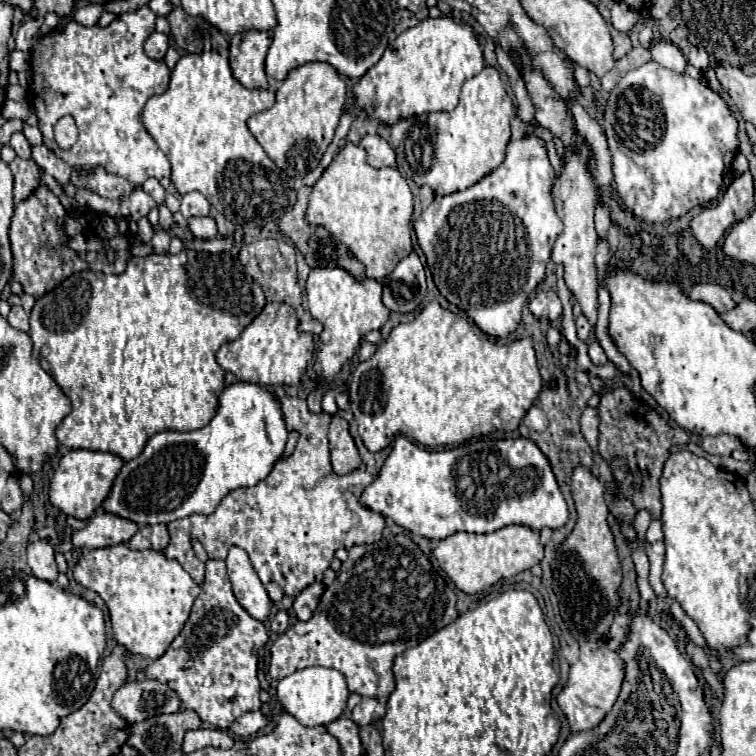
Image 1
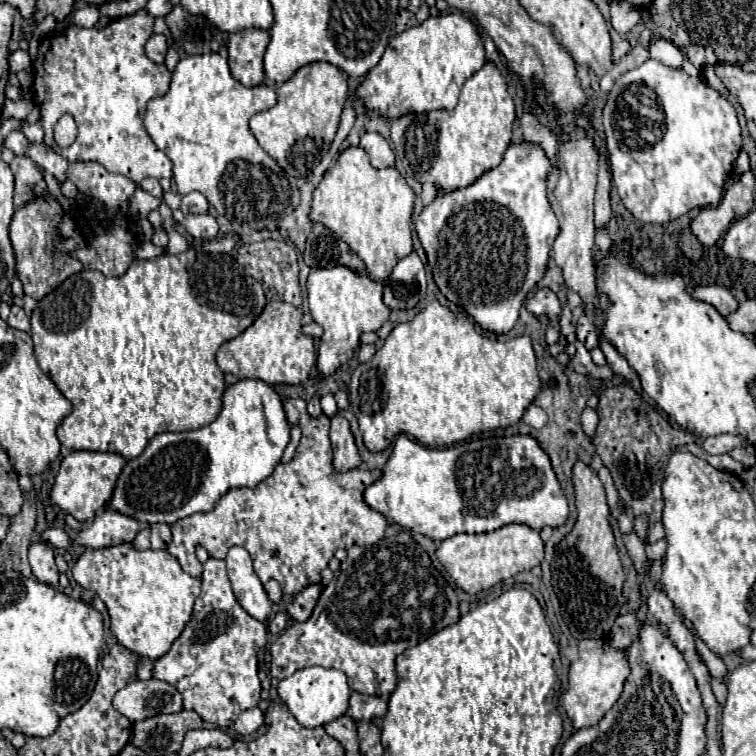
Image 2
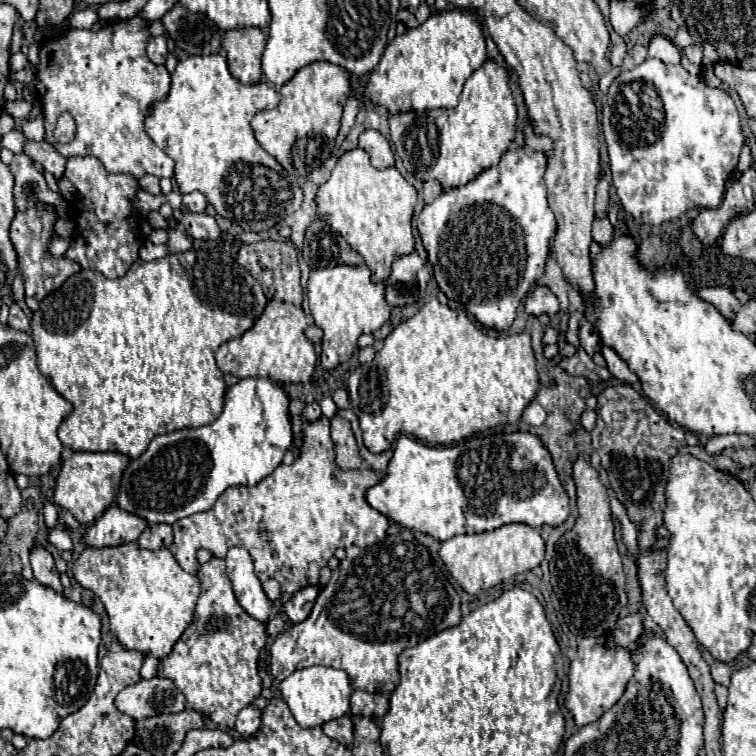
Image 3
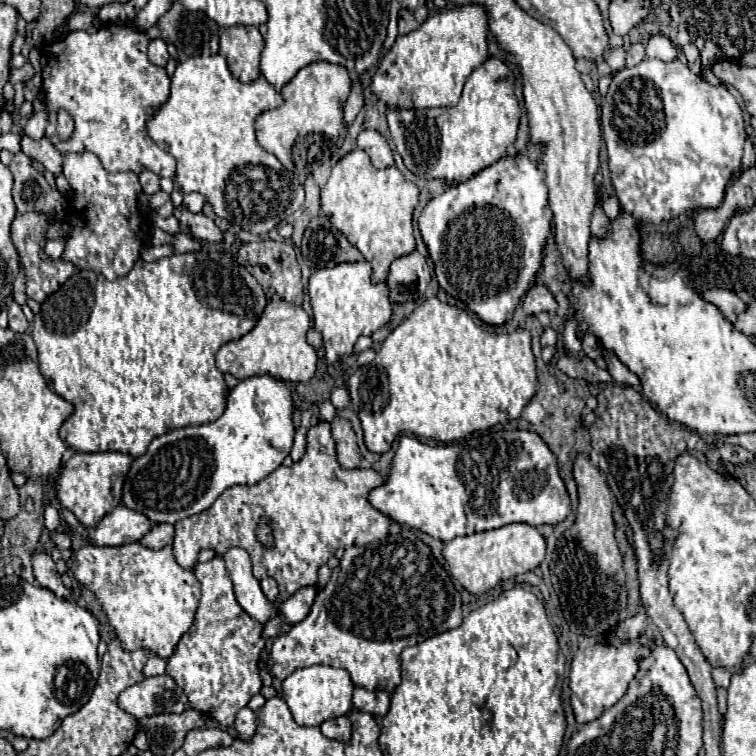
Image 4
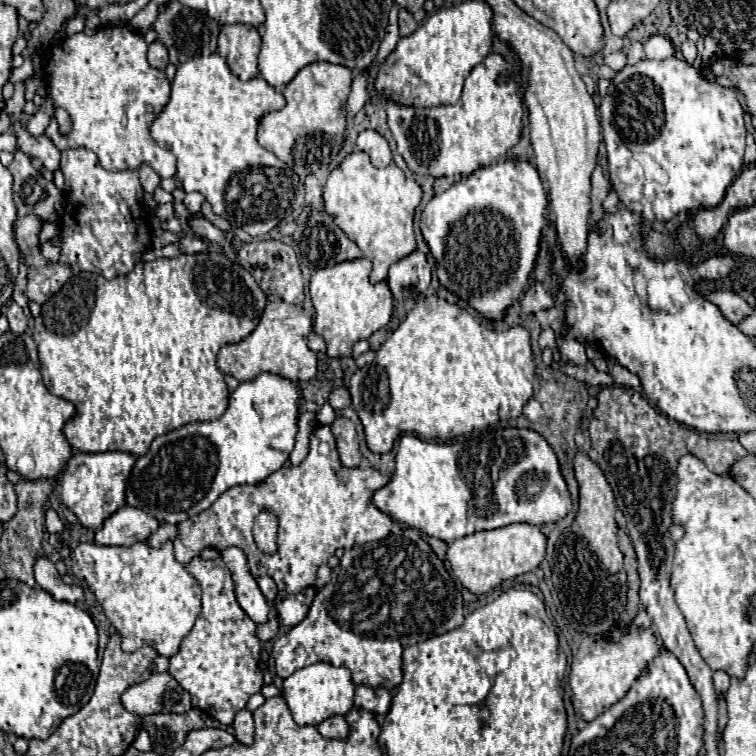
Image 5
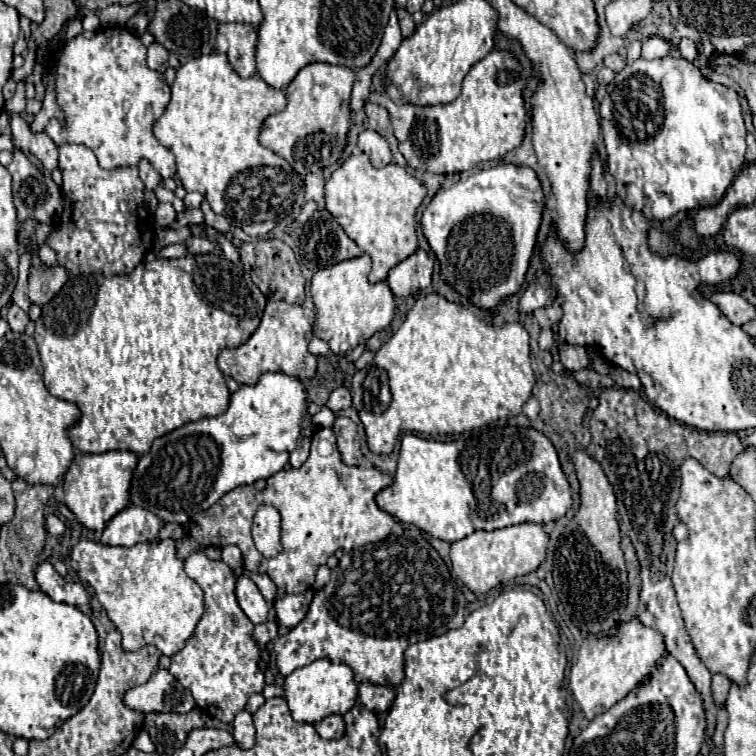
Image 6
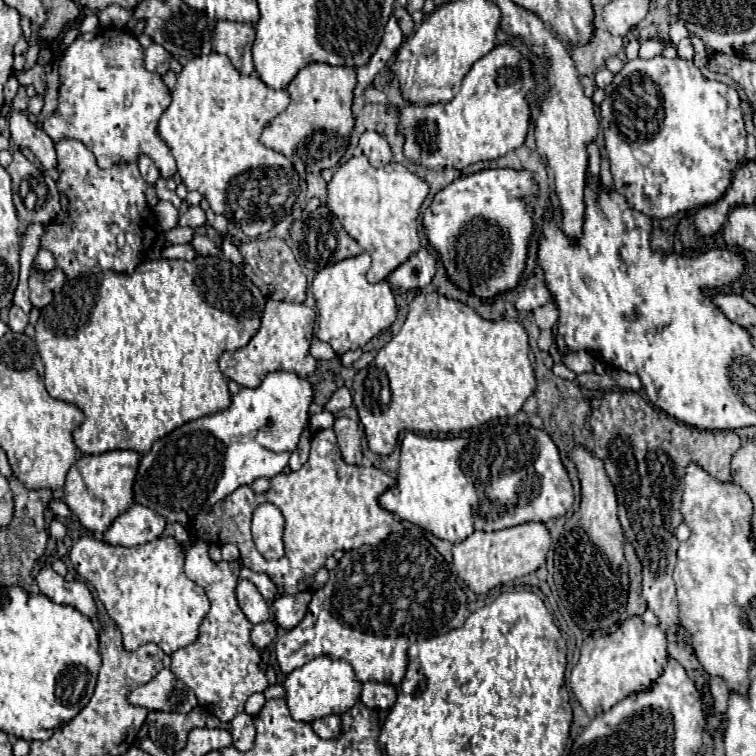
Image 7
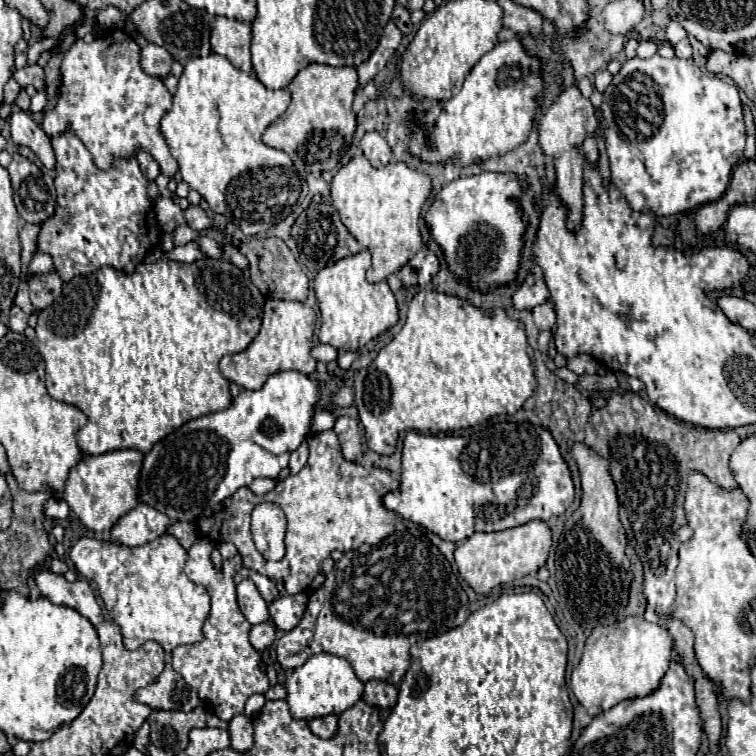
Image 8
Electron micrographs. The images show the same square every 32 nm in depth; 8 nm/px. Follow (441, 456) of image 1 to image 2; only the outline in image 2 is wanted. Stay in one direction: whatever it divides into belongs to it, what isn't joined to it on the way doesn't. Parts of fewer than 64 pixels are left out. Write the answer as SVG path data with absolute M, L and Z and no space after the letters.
M400 434L382 478L366 488L364 500L370 508L394 520L402 528L430 536L436 542L462 532L492 532L514 522L526 524L534 530L540 530L542 526L556 528L568 518L568 500L552 470L550 456L530 434L472 438L452 448L428 448Z

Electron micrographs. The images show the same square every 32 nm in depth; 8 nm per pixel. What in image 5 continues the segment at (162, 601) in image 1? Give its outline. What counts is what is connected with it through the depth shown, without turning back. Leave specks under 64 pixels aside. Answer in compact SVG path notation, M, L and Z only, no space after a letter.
M82 542L72 550L74 576L94 590L108 620L122 636L122 650L134 652L142 646L152 646L162 656L174 656L182 640L194 628L202 610L202 590L192 576L174 558L172 542L152 548L144 542L132 546L100 546Z

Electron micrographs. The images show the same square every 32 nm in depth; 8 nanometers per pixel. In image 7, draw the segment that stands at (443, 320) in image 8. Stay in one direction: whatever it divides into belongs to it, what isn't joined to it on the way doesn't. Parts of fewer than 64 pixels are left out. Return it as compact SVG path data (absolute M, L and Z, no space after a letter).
M420 292L408 306L408 318L406 318L402 330L396 336L392 336L392 340L376 354L376 360L374 360L374 364L368 366L368 372L358 374L354 378L354 388L352 390L354 390L354 406L358 408L360 422L364 424L368 448L372 452L376 452L376 454L392 454L394 446L398 442L400 430L412 430L412 432L420 432L420 434L432 438L436 438L438 434L458 434L462 430L482 426L484 422L488 422L492 418L498 418L498 416L514 416L522 408L526 398L532 396L534 388L536 388L536 378L534 378L532 362L528 358L528 336L526 336L526 330L524 330L524 326L520 322L506 320L506 318L486 320L476 310L472 310L468 304L464 304L460 300L446 298L446 296L438 294L438 292L426 292L426 294Z

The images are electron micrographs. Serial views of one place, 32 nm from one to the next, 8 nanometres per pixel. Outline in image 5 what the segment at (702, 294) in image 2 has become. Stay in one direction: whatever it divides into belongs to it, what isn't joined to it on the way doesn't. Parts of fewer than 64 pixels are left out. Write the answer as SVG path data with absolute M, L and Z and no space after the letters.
M716 290L716 292L710 292L706 296L712 304L716 304L720 308L720 312L732 322L732 324L740 324L744 318L752 316L752 306L740 298L736 292L724 292L724 290Z

